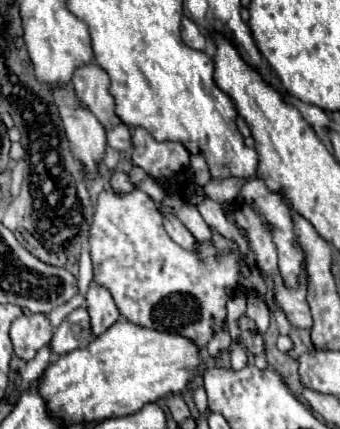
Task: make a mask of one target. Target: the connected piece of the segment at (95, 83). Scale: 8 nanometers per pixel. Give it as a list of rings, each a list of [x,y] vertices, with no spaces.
[[[83,64],[73,74],[73,90],[79,100],[97,116],[103,126],[115,126],[121,120],[115,114],[115,104],[109,94],[109,76],[97,64]]]

